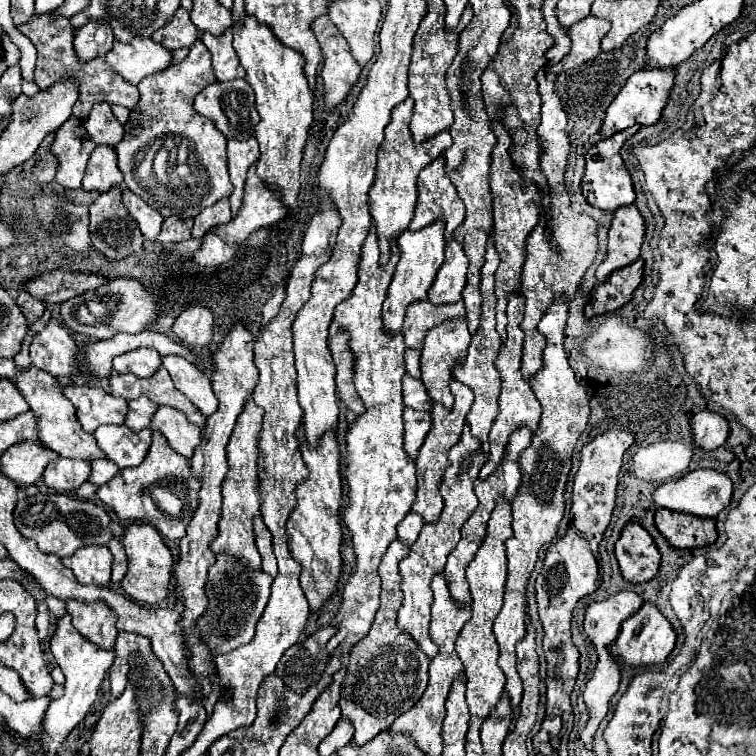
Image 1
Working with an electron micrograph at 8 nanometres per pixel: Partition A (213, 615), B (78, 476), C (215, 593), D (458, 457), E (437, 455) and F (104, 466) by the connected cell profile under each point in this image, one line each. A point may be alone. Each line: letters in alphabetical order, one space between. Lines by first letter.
A C
B
D
E
F

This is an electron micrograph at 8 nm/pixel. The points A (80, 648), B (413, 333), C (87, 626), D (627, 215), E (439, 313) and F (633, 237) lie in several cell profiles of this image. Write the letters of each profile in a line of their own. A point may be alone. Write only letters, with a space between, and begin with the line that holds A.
A
B E
C
D F

